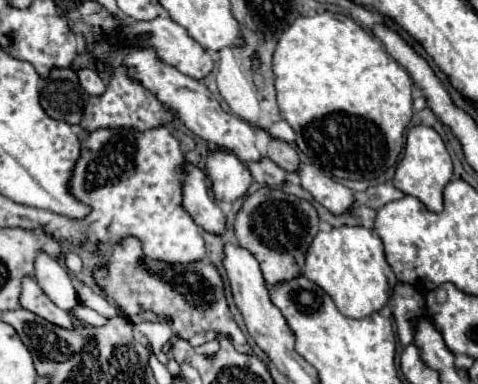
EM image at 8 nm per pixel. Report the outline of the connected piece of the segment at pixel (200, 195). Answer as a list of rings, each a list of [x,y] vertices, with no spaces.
[[[186,166],[186,182],[184,182],[184,200],[182,206],[192,216],[192,220],[202,226],[210,234],[224,234],[226,232],[226,216],[222,214],[210,178],[198,170],[196,166]]]

